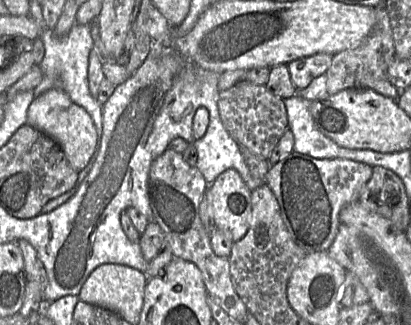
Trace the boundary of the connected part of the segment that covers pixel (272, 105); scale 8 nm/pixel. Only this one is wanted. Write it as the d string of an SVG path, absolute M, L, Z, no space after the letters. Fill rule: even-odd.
M245 80L220 91L218 105L221 121L238 145L248 148L261 159L269 160L280 139L289 129L284 100L274 95L265 85L256 85Z

